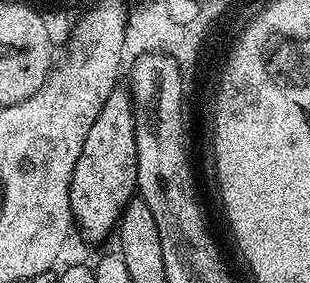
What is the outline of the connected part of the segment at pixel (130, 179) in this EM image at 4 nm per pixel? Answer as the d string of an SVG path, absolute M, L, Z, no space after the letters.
M114 89L103 104L102 111L82 143L82 153L78 156L69 185L73 222L84 232L88 241L100 241L111 229L113 232L119 226L124 208L137 192L136 110L133 94L124 89Z

